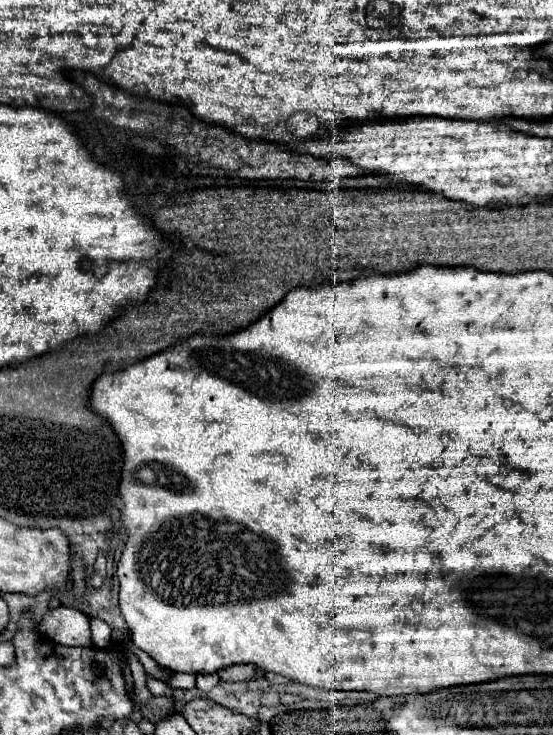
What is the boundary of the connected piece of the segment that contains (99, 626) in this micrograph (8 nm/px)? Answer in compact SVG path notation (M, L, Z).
M91 618L91 632L93 632L93 642L97 648L107 648L111 644L111 628L103 620Z

